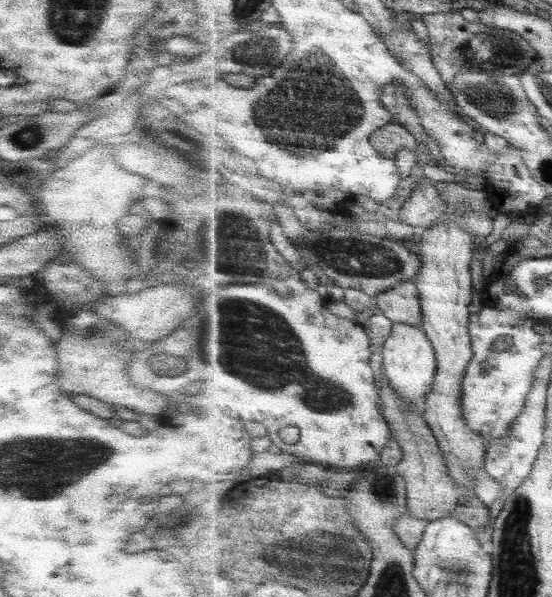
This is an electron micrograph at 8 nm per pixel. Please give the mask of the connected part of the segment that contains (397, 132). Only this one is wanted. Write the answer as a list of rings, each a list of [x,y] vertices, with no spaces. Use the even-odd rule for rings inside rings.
[[[396,122],[380,128],[372,136],[373,144],[384,154],[385,157],[397,161],[398,152],[401,149],[414,150],[420,154],[418,138],[403,125]]]

